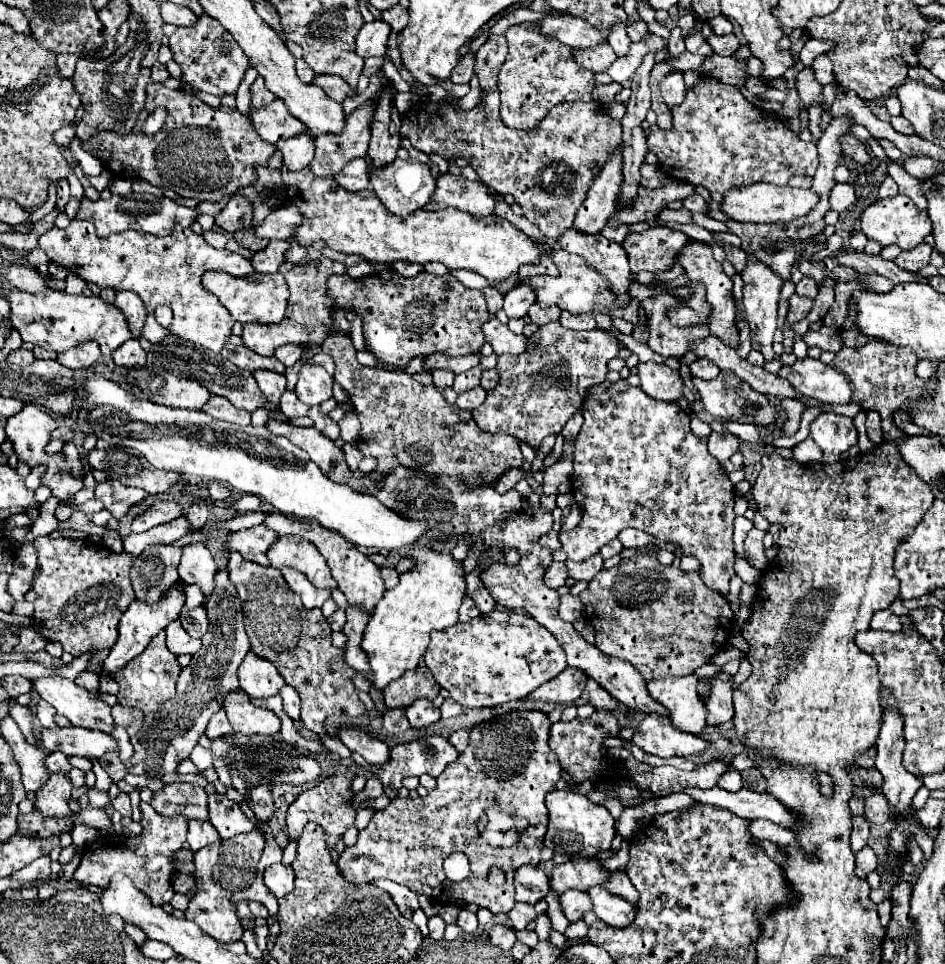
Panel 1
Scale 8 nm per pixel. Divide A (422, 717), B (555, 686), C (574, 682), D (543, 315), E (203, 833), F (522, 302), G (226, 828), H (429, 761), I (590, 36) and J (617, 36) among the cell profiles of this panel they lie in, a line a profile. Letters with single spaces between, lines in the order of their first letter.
A
B C
D
E
F
G
H
I
J

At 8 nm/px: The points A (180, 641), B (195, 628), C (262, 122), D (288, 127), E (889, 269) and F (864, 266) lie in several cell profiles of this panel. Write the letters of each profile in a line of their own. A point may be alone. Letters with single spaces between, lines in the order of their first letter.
A
B
C D
E F

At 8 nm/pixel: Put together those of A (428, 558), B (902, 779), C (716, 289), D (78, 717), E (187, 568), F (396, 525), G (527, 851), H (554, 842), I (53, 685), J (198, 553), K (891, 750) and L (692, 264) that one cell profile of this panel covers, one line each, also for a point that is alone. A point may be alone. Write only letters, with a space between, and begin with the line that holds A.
A
B K
C L
D I
E J
F
G
H

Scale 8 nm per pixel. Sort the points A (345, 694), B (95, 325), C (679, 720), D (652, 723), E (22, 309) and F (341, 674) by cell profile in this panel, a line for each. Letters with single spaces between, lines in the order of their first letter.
A F
B E
C
D

